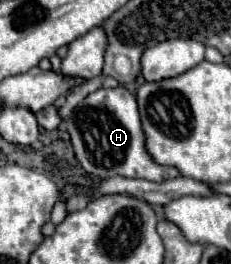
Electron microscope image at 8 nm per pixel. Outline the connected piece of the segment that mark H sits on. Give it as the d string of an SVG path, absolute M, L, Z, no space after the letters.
M99 88L89 94L67 118L67 132L71 136L73 154L79 160L81 168L99 178L145 178L151 182L163 182L169 178L177 178L179 172L173 166L157 164L145 152L145 136L141 132L141 120L137 112L135 96L125 88Z

